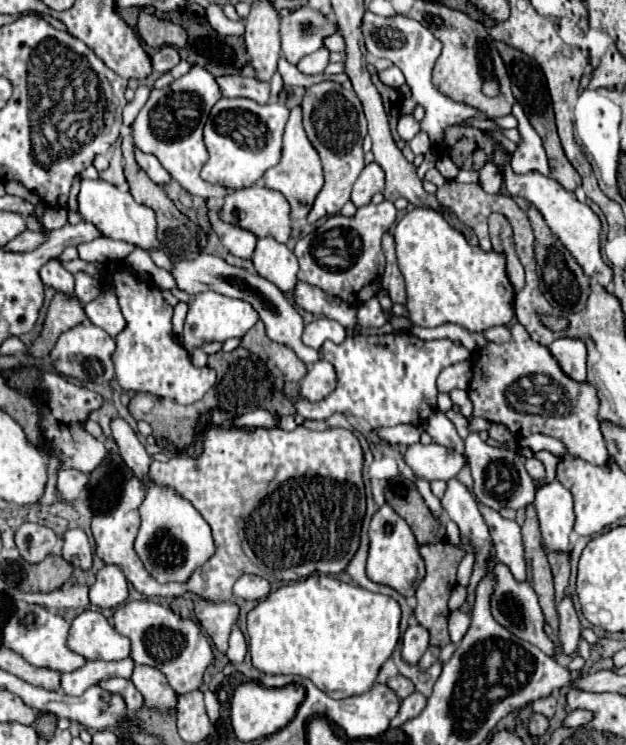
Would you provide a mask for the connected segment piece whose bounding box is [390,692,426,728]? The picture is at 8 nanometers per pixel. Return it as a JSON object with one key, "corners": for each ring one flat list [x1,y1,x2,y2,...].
{"corners":[[420,692,410,694,406,700,402,700,400,710,398,710,398,714,396,714,396,718,392,720,390,726,392,726,392,728,400,728,404,722,408,722,408,720,412,720,414,716,418,716,424,706,426,706,426,698,424,698]]}

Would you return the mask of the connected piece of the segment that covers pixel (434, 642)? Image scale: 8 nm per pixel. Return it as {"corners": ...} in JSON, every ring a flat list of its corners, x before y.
{"corners":[[438,542,438,544,426,544,426,546,420,546,420,556,426,564,426,576,424,580,418,584,416,588,416,608,414,608,414,616,416,616,416,622,420,626,424,626,428,632,430,632,430,646,436,646,436,648,442,648,450,642,450,636,446,632,446,626,448,626,448,598,450,598,450,592,452,588,456,586,456,568,464,556,464,550,452,546,450,542]]}

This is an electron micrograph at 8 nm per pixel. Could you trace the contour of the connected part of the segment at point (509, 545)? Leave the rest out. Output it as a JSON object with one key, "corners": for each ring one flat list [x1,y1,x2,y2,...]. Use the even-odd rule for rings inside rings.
{"corners":[[478,502,480,514,490,528,490,538,494,546,494,556,502,564,506,564,516,580,526,580,526,562,524,562,524,546,520,536,520,526,514,520,502,518,496,510]]}

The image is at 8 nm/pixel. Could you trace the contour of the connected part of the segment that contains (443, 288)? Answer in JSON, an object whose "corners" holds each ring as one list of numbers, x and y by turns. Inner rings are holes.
{"corners":[[432,208,410,210,392,230,398,254,398,268,406,282,408,314,416,326,434,328,446,322,484,332,492,326,506,326,514,320,514,288,506,276,502,254,470,246,440,212]]}

